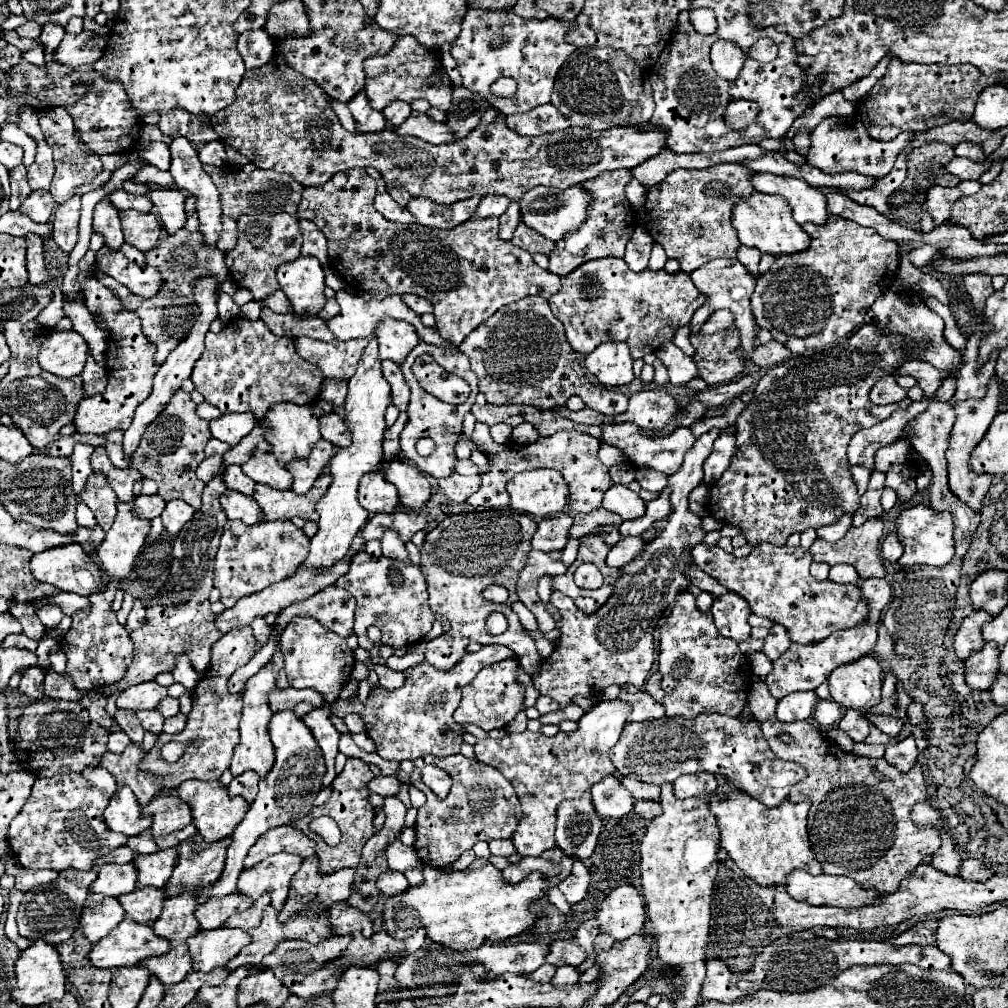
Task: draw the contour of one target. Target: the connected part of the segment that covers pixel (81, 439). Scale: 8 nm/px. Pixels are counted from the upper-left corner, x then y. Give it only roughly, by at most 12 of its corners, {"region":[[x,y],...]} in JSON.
{"region":[[73,433],[45,449],[49,455],[71,455],[77,443],[89,443],[91,435]]}

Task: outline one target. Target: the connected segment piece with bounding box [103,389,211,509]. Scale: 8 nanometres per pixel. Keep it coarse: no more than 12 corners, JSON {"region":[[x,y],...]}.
{"region":[[179,389],[131,457],[107,431],[114,466],[157,481],[159,497],[201,509],[195,469],[211,439]]}

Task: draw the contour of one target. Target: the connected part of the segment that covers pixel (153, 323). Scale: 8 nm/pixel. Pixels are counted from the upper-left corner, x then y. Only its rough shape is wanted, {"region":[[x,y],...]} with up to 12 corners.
{"region":[[179,229],[144,255],[163,277],[149,299],[109,289],[141,319],[155,363],[197,319],[197,279],[225,283],[225,255]]}

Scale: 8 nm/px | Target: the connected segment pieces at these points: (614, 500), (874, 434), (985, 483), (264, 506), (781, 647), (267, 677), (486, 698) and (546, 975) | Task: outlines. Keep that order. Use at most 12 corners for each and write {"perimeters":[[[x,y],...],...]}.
{"perimeters":[[[613,485],[603,507],[623,519],[645,515],[645,501],[625,485]],[[927,397],[893,417],[857,431],[849,463],[873,469],[877,449],[897,441]],[[999,377],[983,399],[955,403],[949,489],[975,511],[993,477],[969,469],[969,453],[999,407]],[[329,473],[305,495],[257,483],[253,499],[267,521],[293,515],[315,521],[315,503],[331,483]],[[773,625],[761,651],[775,661],[791,647],[783,625]],[[277,649],[243,687],[241,739],[229,767],[263,777],[273,765],[269,693],[283,667]],[[517,661],[483,667],[465,685],[457,723],[485,731],[525,711]],[[545,963],[535,973],[527,973],[537,983],[547,983],[555,967]]]}

